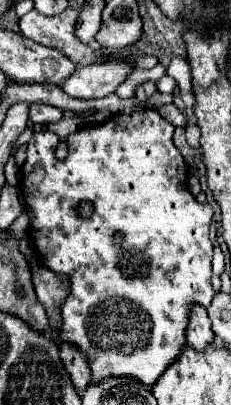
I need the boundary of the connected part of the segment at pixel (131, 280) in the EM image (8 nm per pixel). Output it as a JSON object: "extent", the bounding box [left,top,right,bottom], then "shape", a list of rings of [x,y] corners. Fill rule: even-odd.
{"extent":[19,108,215,388],"shape":[[[141,108],[133,114],[117,114],[109,118],[107,122],[91,128],[81,128],[73,134],[69,134],[65,140],[61,140],[53,132],[35,132],[33,138],[29,140],[29,154],[25,164],[21,166],[19,174],[19,186],[25,198],[27,206],[27,216],[31,220],[31,238],[37,248],[37,252],[43,258],[43,264],[53,270],[61,272],[69,278],[71,292],[69,298],[61,304],[61,330],[51,330],[51,338],[61,344],[61,342],[73,342],[75,346],[81,346],[85,350],[85,358],[89,358],[89,368],[91,368],[91,382],[99,384],[105,378],[133,378],[141,382],[143,386],[151,388],[157,378],[179,358],[185,342],[185,328],[189,324],[189,312],[195,304],[201,304],[203,308],[209,308],[215,290],[211,288],[211,260],[213,260],[213,244],[209,240],[209,226],[213,220],[213,210],[207,204],[199,204],[193,194],[187,188],[187,164],[183,156],[177,152],[173,144],[173,124],[169,124],[161,114],[153,108]],[[81,202],[91,202],[93,204],[93,214],[83,218],[77,212],[77,206]],[[115,236],[121,236],[121,242],[115,242]]]}

